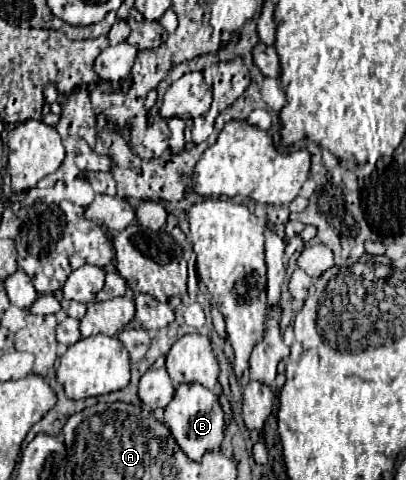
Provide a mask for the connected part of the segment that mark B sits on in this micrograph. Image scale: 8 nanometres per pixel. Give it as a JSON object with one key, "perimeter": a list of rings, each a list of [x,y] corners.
{"perimeter":[[[191,383],[191,385],[179,387],[173,401],[167,405],[165,425],[169,425],[177,445],[181,445],[181,449],[187,453],[187,457],[193,461],[199,461],[205,451],[219,449],[219,445],[223,441],[225,419],[223,419],[223,409],[221,409],[217,397],[203,385]]]}

